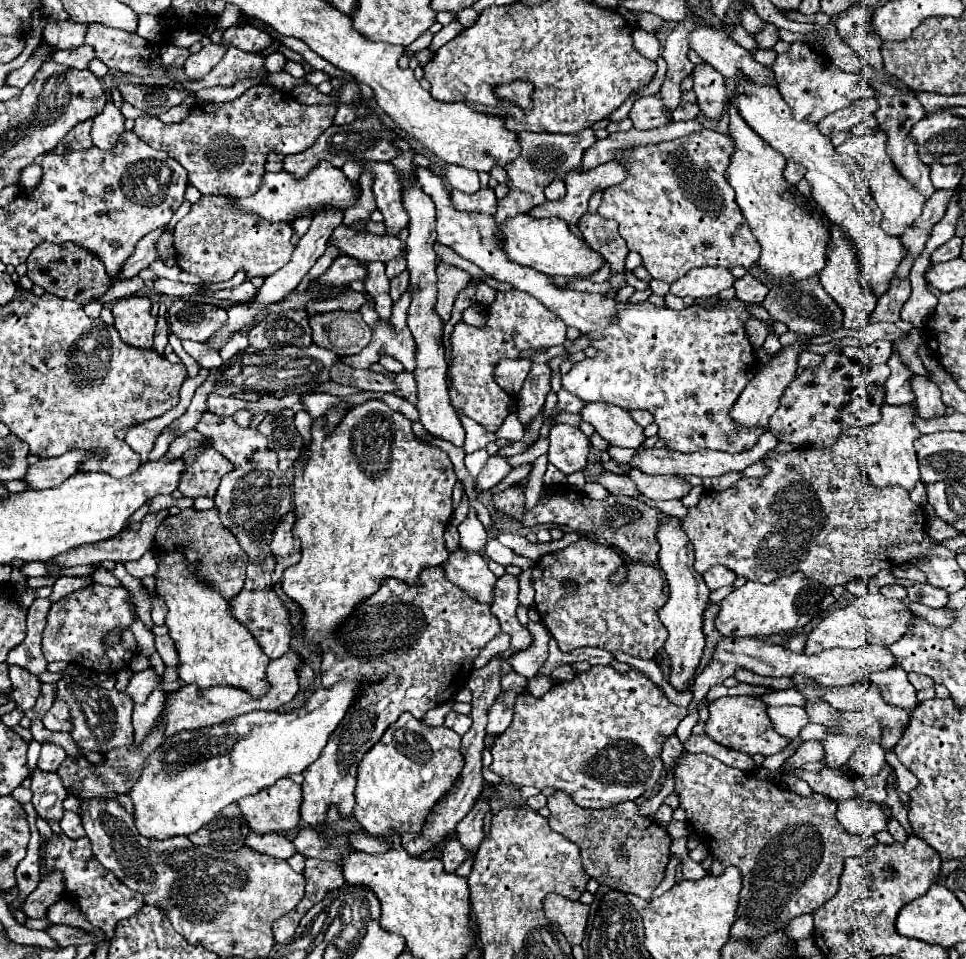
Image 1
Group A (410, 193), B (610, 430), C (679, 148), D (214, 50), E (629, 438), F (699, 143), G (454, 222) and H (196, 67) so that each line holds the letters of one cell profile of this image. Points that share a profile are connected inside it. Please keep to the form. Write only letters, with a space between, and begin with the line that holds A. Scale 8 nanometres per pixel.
A
B E
C F
D H
G

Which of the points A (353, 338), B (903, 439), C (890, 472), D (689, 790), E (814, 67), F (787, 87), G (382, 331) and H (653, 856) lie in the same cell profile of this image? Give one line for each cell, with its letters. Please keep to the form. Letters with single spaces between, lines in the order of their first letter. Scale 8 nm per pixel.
A
B C
D
E F
G
H

